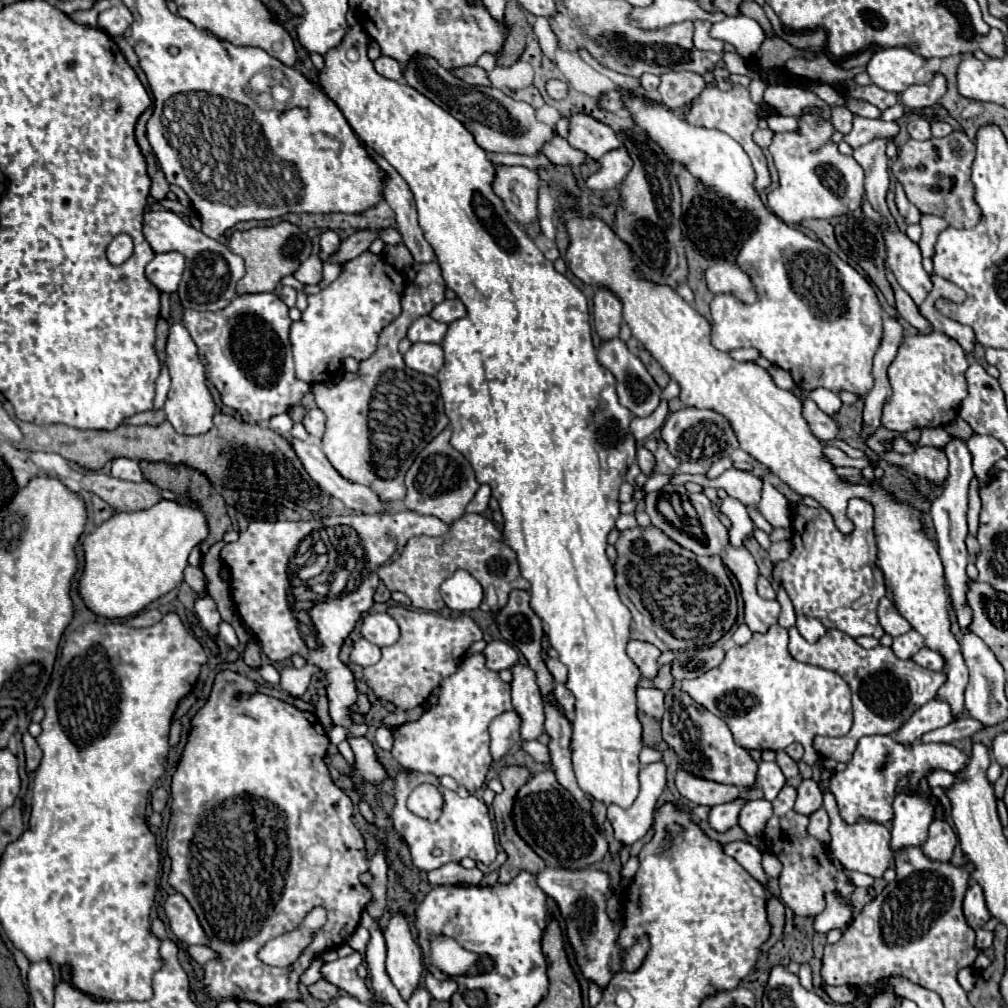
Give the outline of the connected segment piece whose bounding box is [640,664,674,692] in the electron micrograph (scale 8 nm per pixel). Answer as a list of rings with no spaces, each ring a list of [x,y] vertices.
[[[662,666],[658,676],[654,680],[640,680],[640,686],[650,686],[650,688],[658,688],[658,690],[670,690],[674,684],[674,678],[672,678],[672,672],[670,672],[670,666]]]

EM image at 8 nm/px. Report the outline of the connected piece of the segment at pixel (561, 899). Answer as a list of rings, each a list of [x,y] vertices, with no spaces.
[[[548,866],[536,874],[536,882],[546,892],[546,896],[558,904],[558,910],[566,924],[568,942],[574,950],[576,964],[588,982],[594,982],[600,990],[604,990],[618,972],[636,972],[642,966],[650,950],[648,936],[638,938],[630,946],[630,950],[624,952],[624,948],[618,944],[618,936],[624,928],[624,922],[612,922],[606,914],[606,896],[610,892],[608,872],[594,868],[568,870]]]

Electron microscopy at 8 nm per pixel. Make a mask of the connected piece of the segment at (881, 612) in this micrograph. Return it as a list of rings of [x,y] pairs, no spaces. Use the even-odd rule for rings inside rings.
[[[886,596],[880,600],[880,606],[878,606],[878,620],[880,620],[884,632],[890,634],[892,638],[896,638],[896,636],[906,634],[906,632],[912,630],[910,622],[904,620],[904,618],[896,612],[896,606],[894,606],[892,600],[886,598]]]

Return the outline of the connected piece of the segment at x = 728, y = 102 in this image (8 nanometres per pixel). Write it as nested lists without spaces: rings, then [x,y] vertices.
[[[706,86],[706,92],[702,92],[696,100],[694,100],[694,108],[690,108],[690,114],[686,116],[686,120],[694,126],[704,126],[704,128],[716,128],[716,130],[722,130],[726,132],[728,136],[732,136],[744,150],[746,154],[750,156],[752,160],[752,166],[756,170],[756,182],[754,182],[754,188],[758,192],[766,190],[770,186],[770,172],[768,172],[768,162],[766,162],[766,156],[762,152],[760,146],[754,144],[752,140],[752,134],[754,130],[758,128],[758,120],[768,114],[768,110],[760,104],[754,104],[750,100],[750,94],[744,86],[734,86],[730,92],[722,92],[720,88],[716,86]]]

